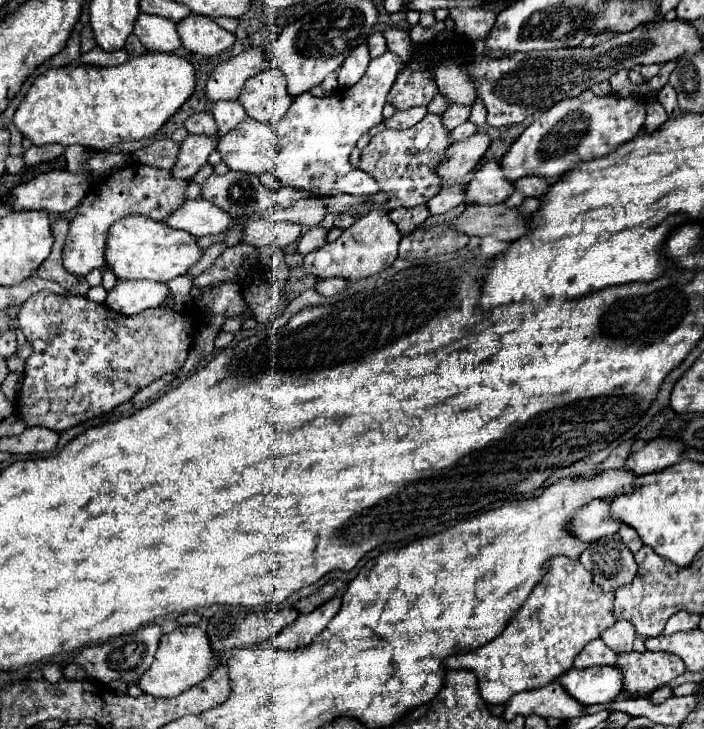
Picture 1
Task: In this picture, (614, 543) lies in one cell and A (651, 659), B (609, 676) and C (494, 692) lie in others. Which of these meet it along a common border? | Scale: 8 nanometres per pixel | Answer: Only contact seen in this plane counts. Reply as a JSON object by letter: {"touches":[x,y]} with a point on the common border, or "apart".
{"A":"apart","B":"apart","C":{"touches":[592,578]}}

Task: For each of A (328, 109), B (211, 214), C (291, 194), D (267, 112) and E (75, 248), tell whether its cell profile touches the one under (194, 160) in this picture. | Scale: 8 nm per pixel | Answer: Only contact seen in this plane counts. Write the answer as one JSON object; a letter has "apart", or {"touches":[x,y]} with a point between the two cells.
{"A":{"touches":[217,142]},"B":"apart","C":"apart","D":"apart","E":{"touches":[178,177]}}

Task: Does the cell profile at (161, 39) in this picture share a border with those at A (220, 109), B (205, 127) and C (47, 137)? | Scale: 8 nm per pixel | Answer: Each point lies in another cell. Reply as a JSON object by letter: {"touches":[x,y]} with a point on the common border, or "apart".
{"A":"apart","B":"apart","C":{"touches":[161,52]}}

